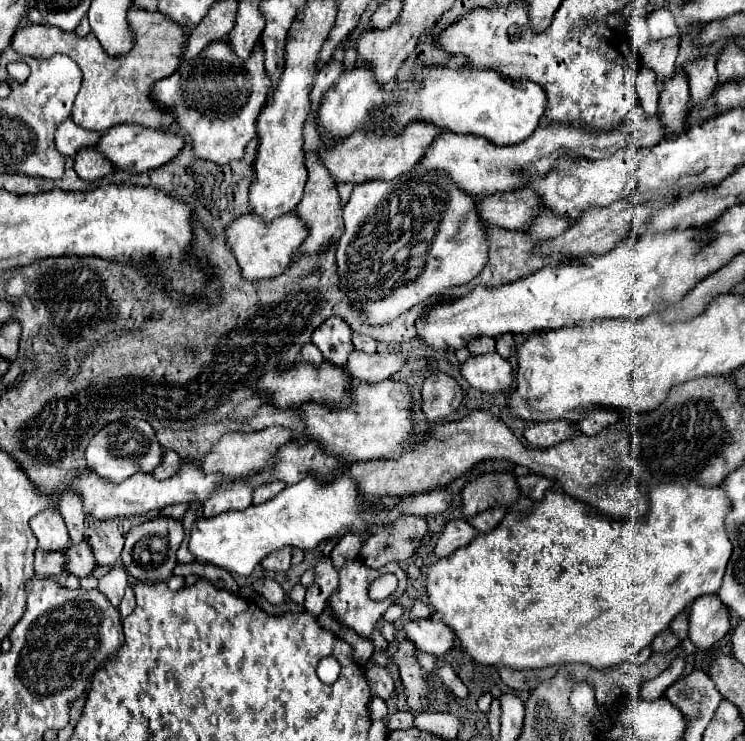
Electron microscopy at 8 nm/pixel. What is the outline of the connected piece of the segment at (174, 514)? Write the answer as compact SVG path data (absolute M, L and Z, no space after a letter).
M175 504L175 506L167 506L167 508L161 510L161 514L169 516L169 518L175 518L175 520L183 520L185 514L187 514L187 510L189 510L189 506L191 506L191 504Z

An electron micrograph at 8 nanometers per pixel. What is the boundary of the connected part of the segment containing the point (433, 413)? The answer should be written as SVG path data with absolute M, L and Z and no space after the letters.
M433 374L423 382L421 388L421 410L429 422L439 422L445 416L451 416L461 400L461 386L449 374Z

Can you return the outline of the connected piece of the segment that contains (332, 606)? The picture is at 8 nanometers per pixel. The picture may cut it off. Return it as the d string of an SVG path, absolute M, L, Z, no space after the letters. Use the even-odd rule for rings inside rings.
M349 558L349 560L339 568L339 588L329 596L327 606L329 606L329 610L335 614L335 618L337 618L339 624L343 624L345 628L355 630L355 634L367 638L367 636L375 630L375 626L379 624L379 620L383 618L385 610L387 610L395 600L401 598L401 594L405 592L405 588L407 588L407 574L405 574L405 570L399 566L399 562L387 564L387 566L379 568L379 570L371 570L369 566L363 566L363 560L361 560L361 558ZM387 572L391 572L391 574L395 574L395 576L399 578L399 588L397 588L389 598L385 598L385 600L381 600L381 602L375 602L375 600L369 598L367 590L369 590L371 582L373 582L375 578L379 578L379 576L383 576L383 574L387 574Z

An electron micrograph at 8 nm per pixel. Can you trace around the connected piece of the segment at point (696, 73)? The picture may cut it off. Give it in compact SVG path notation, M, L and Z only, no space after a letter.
M703 58L697 62L685 64L685 72L689 76L689 88L691 88L691 102L707 102L717 86L717 70L715 70L715 58Z

